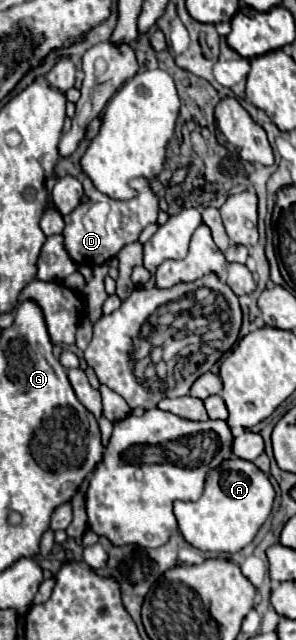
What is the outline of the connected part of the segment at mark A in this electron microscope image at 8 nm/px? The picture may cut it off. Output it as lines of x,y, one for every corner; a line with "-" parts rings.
230,456
208,472
202,496
196,502
174,502
174,516
180,534
188,544
204,552
240,552
252,542
260,526
272,512
274,488
264,472
252,462

